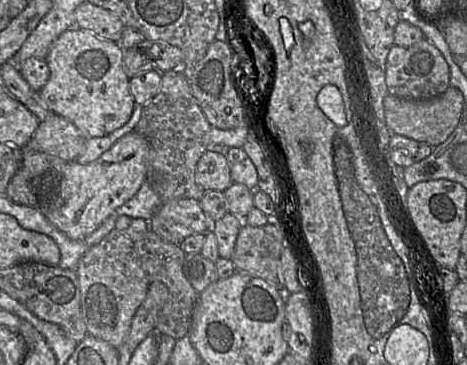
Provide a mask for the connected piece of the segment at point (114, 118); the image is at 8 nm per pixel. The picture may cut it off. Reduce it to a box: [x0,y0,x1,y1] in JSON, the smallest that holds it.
[38,27,135,139]

